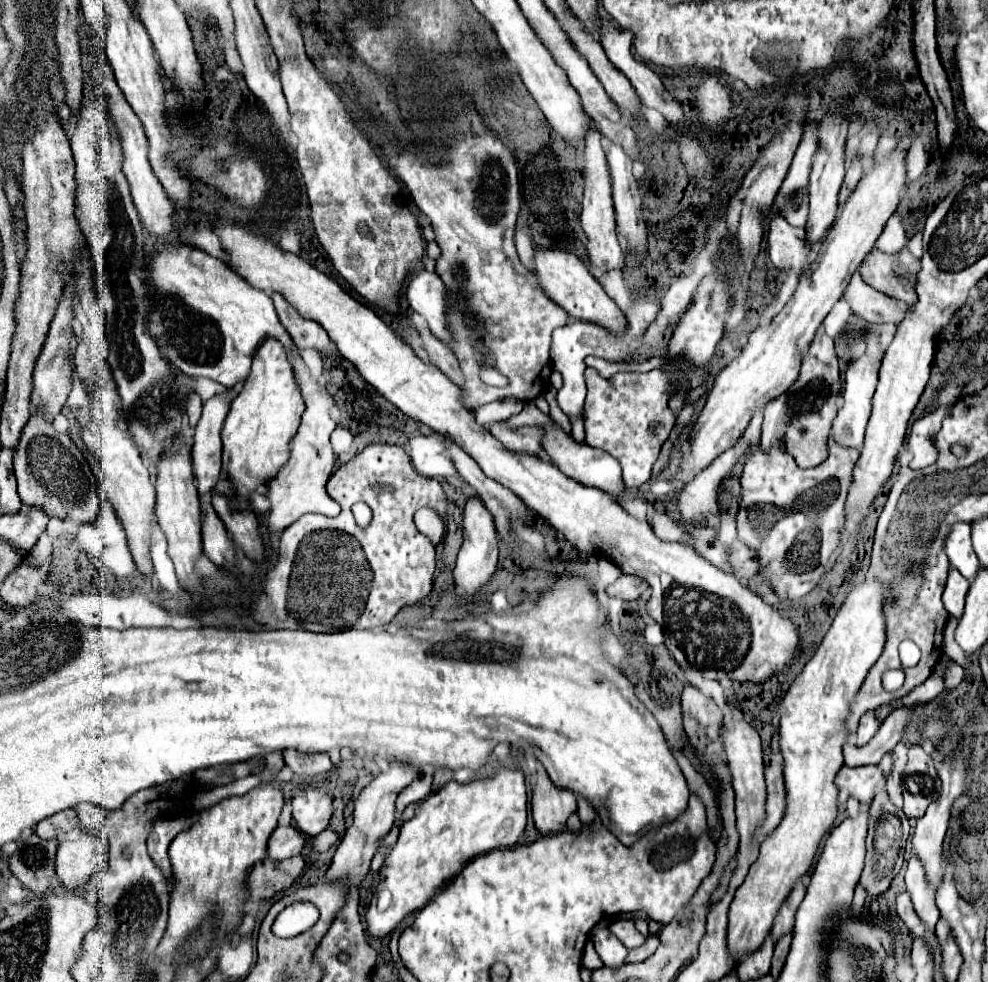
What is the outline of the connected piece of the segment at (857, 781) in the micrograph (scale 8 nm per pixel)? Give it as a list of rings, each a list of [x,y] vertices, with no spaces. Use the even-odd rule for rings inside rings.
[[[864,765],[864,767],[842,767],[836,775],[836,785],[840,789],[848,789],[852,797],[862,803],[870,803],[874,797],[874,789],[882,787],[886,775],[878,765]]]

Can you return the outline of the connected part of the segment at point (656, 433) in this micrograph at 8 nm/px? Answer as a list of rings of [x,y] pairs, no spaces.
[[[586,368],[588,395],[582,417],[586,429],[586,443],[608,449],[622,467],[622,481],[628,489],[644,485],[660,455],[662,443],[668,439],[676,417],[668,409],[670,393],[678,387],[676,371],[652,369],[648,373],[616,373],[610,379],[600,377],[594,369]]]

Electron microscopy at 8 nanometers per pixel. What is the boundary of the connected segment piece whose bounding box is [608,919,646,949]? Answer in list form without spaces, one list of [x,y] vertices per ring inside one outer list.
[[[618,919],[618,921],[610,923],[608,929],[626,945],[626,949],[640,947],[646,941],[646,937],[634,927],[634,923],[630,919]]]

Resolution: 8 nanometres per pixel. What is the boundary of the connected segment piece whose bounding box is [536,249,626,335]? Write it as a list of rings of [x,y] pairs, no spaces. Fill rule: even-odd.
[[[560,249],[554,251],[536,251],[536,279],[544,293],[568,311],[570,317],[586,323],[596,323],[606,331],[620,335],[626,331],[626,317],[620,307],[606,295],[602,285],[594,279],[588,267],[574,255]]]

